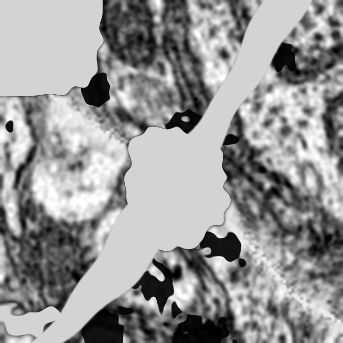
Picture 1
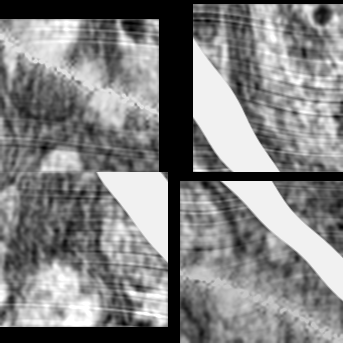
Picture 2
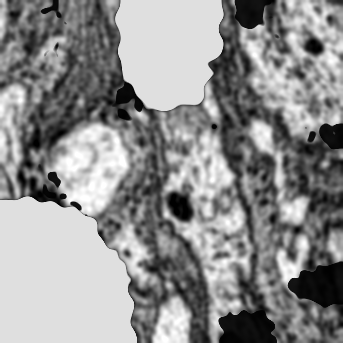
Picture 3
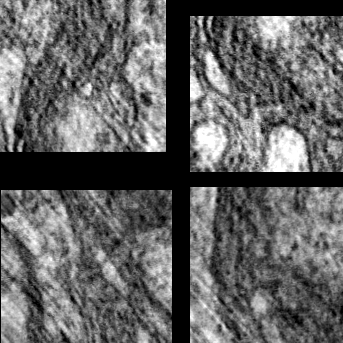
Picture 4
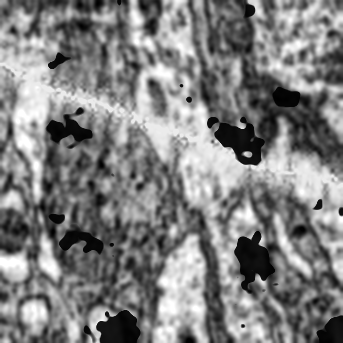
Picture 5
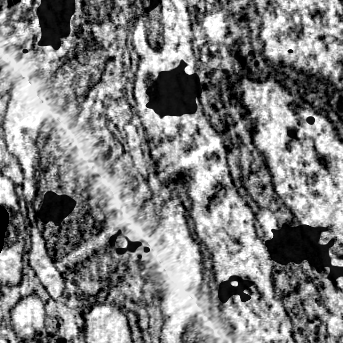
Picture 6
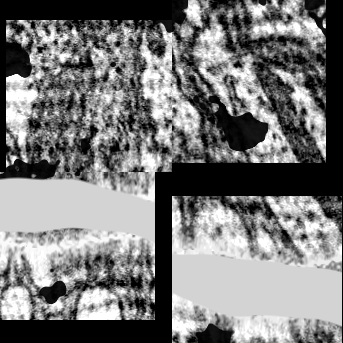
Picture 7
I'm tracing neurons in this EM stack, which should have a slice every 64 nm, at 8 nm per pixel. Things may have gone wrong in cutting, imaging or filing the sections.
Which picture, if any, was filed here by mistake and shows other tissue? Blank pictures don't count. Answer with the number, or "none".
none

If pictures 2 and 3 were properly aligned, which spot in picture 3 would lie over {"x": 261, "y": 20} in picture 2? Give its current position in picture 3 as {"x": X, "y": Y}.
{"x": 247, "y": 55}

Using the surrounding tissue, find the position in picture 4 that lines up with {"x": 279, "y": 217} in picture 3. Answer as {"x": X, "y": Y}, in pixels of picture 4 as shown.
{"x": 99, "y": 227}

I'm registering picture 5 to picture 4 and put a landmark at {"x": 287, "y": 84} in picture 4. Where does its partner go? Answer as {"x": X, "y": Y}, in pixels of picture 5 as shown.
{"x": 113, "y": 263}

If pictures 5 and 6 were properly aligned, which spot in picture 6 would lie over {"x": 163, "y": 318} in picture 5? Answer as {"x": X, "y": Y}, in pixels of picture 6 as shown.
{"x": 171, "y": 319}

